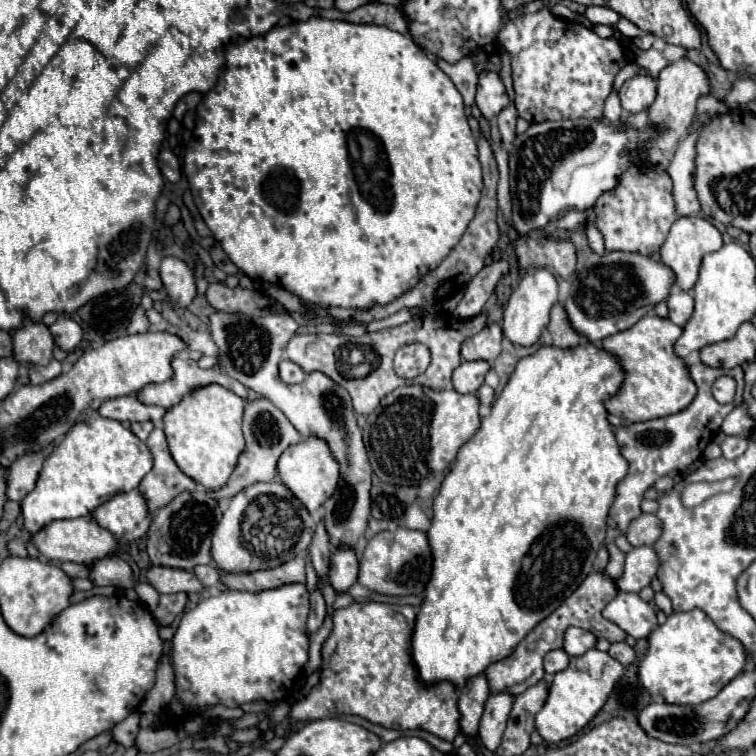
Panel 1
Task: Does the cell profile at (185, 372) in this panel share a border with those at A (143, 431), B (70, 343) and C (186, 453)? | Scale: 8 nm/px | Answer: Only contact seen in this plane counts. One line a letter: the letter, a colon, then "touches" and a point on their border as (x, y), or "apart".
A: apart
B: apart
C: touches (211, 384)

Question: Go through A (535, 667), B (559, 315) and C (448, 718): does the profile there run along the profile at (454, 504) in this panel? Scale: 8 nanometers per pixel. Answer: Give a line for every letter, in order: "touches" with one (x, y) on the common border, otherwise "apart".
A: touches (538, 622)
B: touches (567, 346)
C: touches (414, 663)

